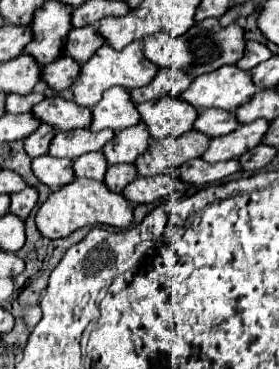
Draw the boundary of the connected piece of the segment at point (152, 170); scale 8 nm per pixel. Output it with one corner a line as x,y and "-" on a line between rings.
190,130
178,138
158,140
142,156
134,160
136,172
144,178
168,174
170,168
178,168
182,162
200,158
202,150
206,150
208,144
210,138
206,138
206,134
198,134
196,130

